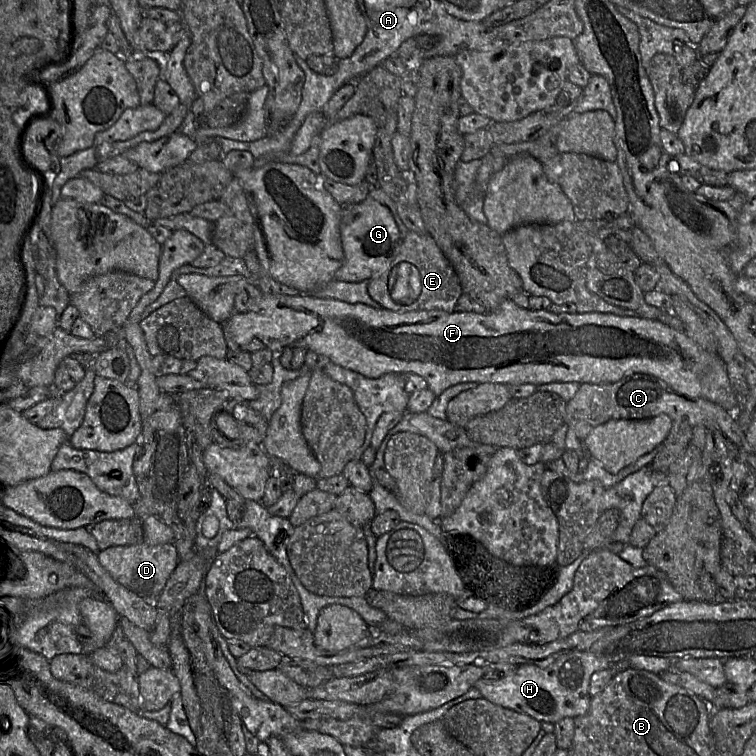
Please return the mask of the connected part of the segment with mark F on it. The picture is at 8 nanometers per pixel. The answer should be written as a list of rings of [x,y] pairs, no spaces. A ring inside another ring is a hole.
[[[298,294],[262,295],[255,309],[245,313],[234,312],[221,325],[224,336],[230,333],[238,345],[259,339],[273,353],[279,353],[287,347],[301,347],[367,378],[379,378],[388,373],[414,373],[426,380],[427,388],[436,396],[453,385],[466,382],[608,384],[632,373],[645,373],[663,380],[673,390],[687,397],[706,399],[729,412],[735,412],[739,407],[720,356],[705,351],[685,332],[679,332],[659,320],[600,312],[554,314],[546,309],[520,308],[510,299],[504,300],[496,310],[484,313],[447,313],[442,310],[394,312],[361,303],[349,304],[311,294]]]

